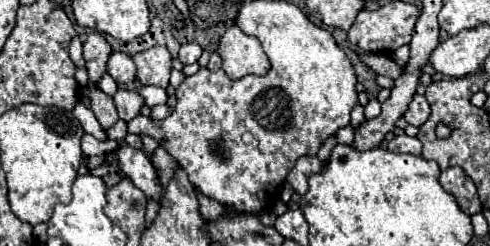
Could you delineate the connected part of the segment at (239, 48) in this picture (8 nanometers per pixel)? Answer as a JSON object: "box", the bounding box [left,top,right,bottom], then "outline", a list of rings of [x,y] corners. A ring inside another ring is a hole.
{"box":[218,24,270,80],"outline":[[[236,24],[230,26],[220,38],[218,54],[222,58],[222,70],[232,80],[240,80],[248,74],[262,76],[270,70],[270,60],[264,54],[258,38],[242,34]]]}

